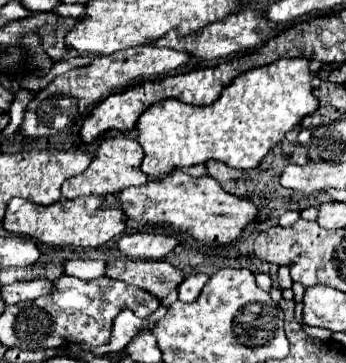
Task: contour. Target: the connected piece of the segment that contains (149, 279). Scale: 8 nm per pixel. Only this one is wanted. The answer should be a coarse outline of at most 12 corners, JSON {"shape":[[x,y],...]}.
{"shape":[[108,260],[106,276],[164,300],[184,280],[162,260]]}

